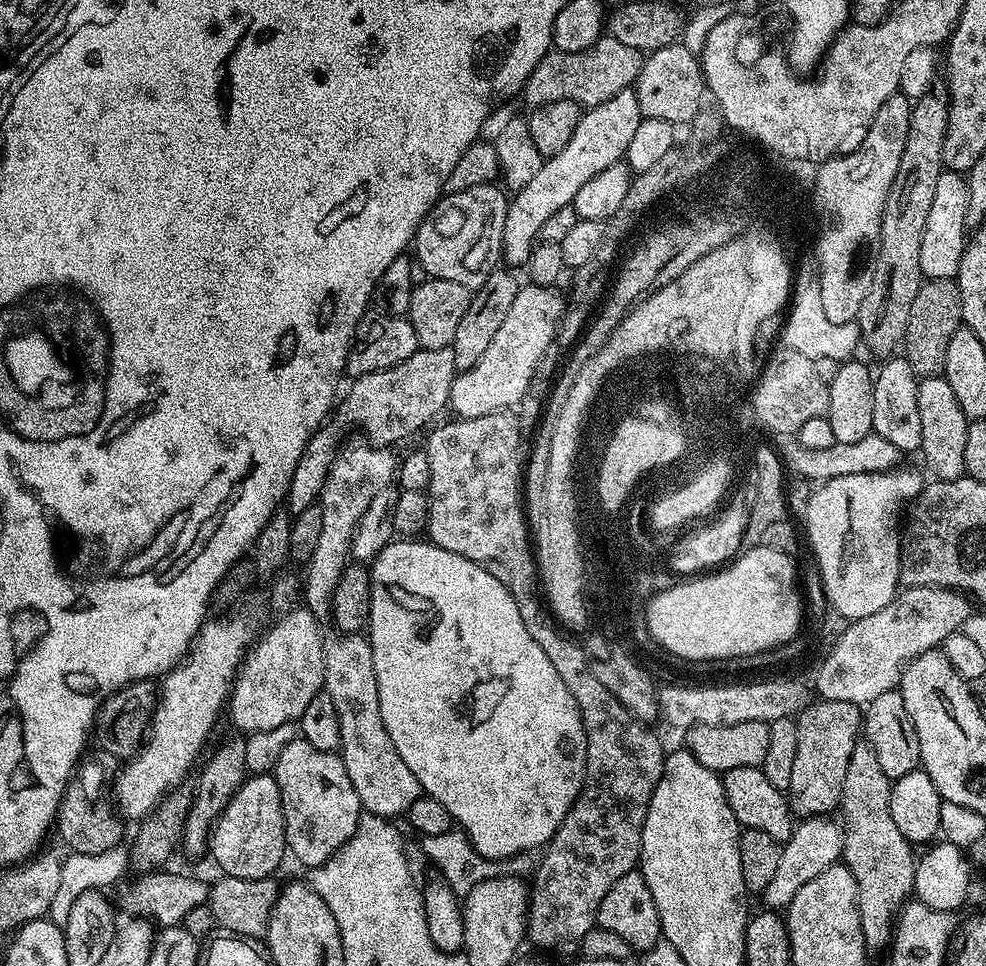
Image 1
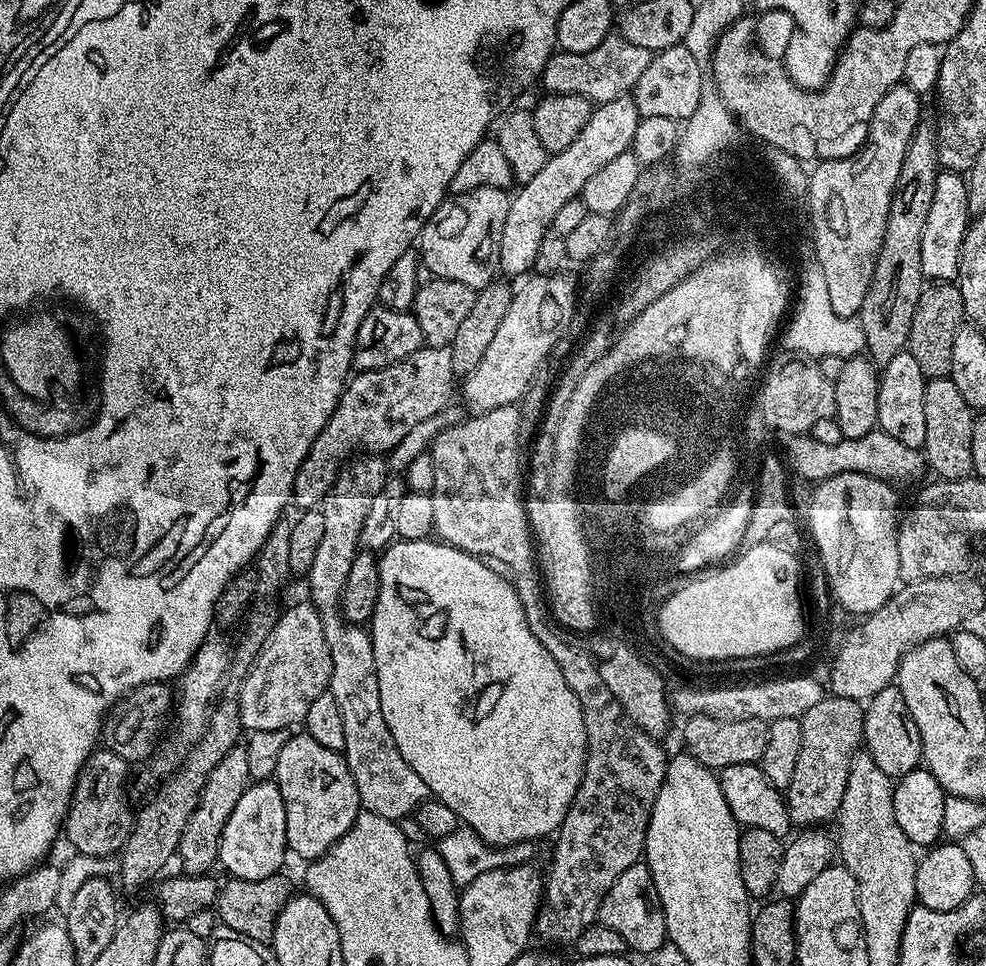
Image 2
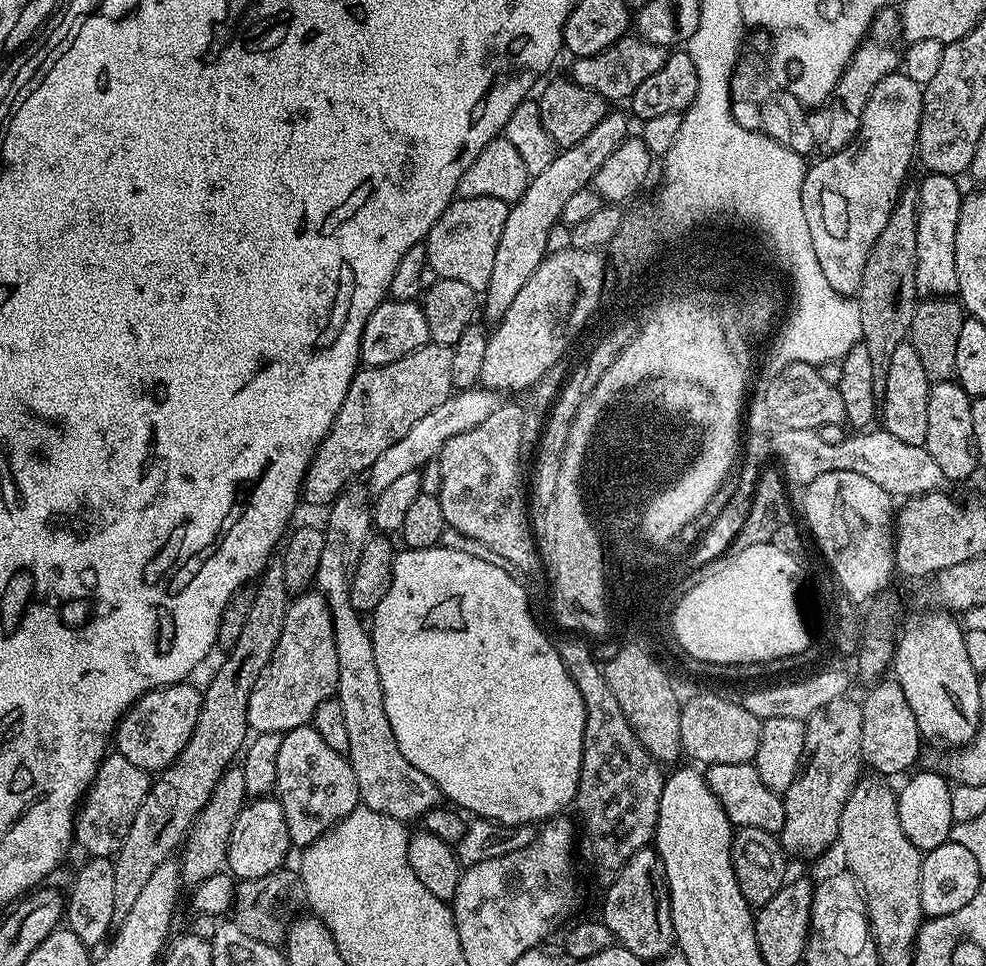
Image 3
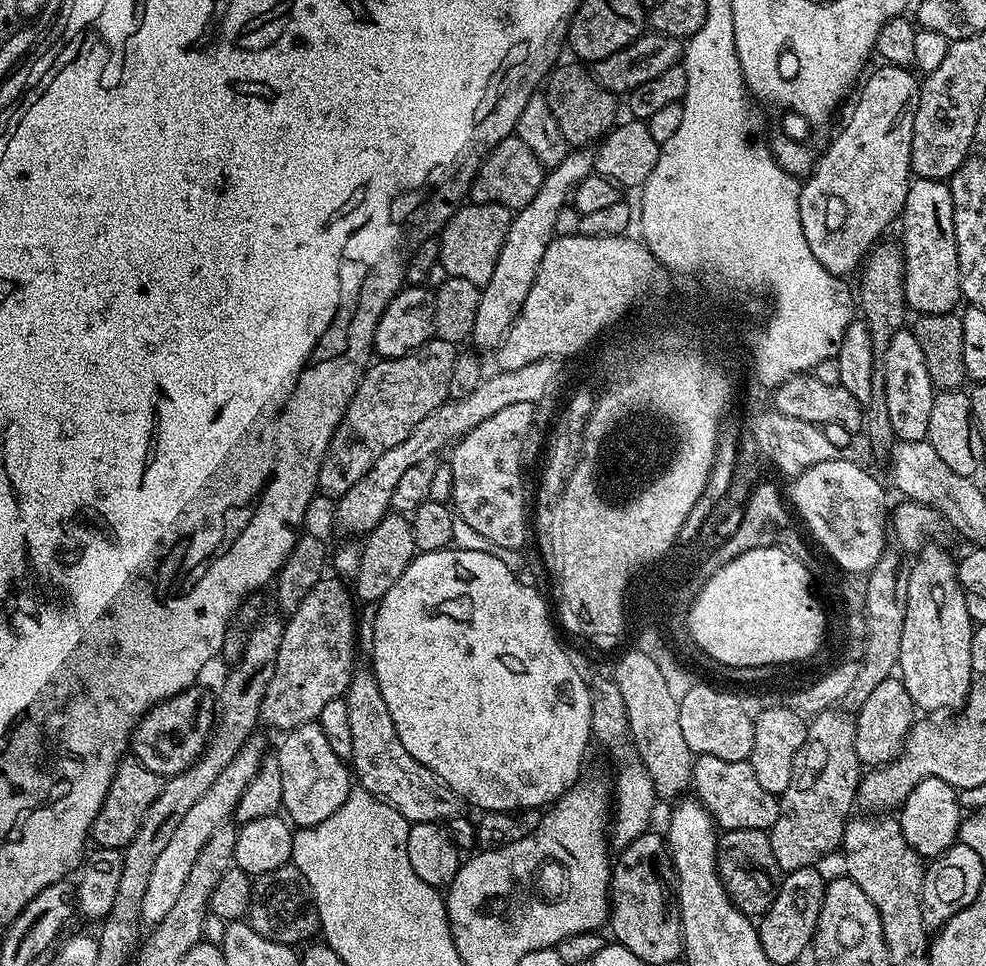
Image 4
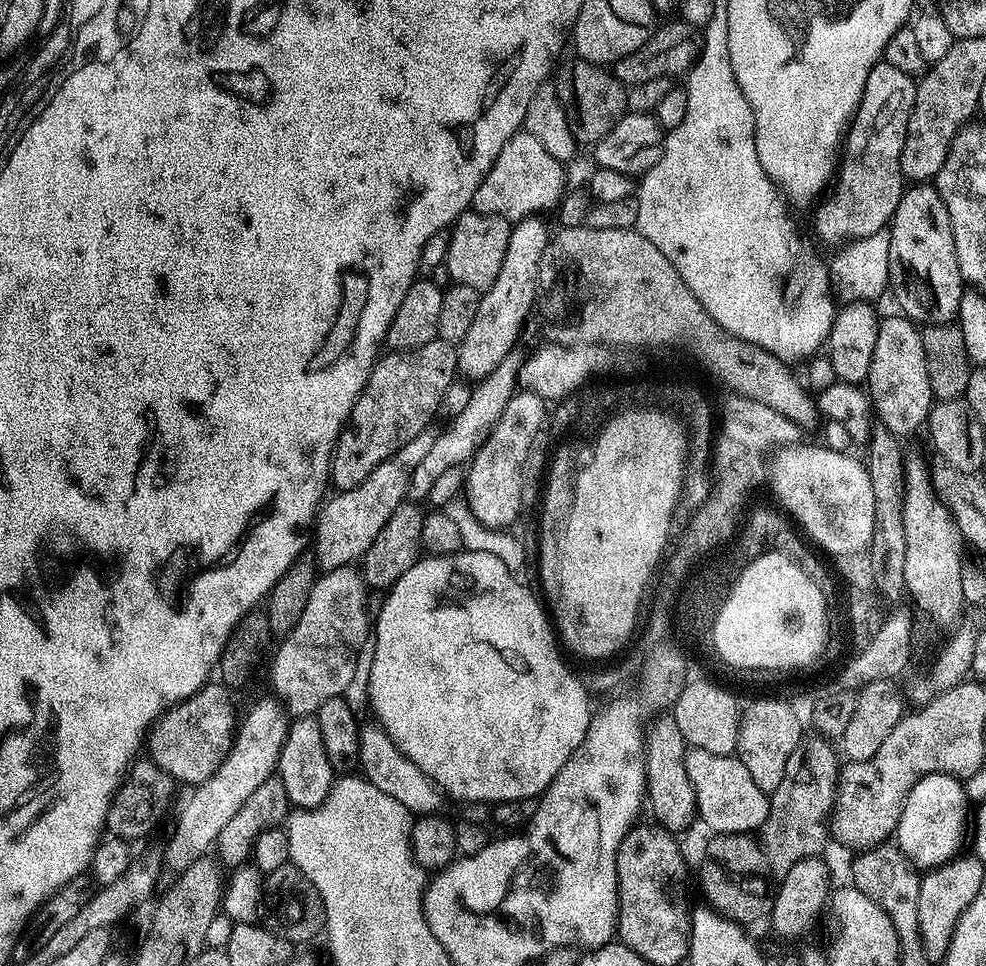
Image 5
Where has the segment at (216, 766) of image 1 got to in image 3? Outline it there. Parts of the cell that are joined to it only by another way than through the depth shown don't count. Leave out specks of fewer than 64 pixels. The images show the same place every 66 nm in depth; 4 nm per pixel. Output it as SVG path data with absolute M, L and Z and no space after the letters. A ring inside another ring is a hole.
M243 767L227 768L218 778L218 784L214 786L214 790L210 794L208 805L197 814L196 821L192 823L191 833L182 845L184 854L178 858L178 863L180 878L185 885L198 885L206 878L225 871L228 863L230 834L234 830L234 822L238 818L238 814L243 810L248 799Z

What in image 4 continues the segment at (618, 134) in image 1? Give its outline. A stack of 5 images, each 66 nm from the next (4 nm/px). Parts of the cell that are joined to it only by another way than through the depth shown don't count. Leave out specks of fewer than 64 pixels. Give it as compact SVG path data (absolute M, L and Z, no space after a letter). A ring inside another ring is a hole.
M580 146L569 151L558 166L547 169L542 186L526 206L522 206L513 215L510 230L506 230L506 242L502 242L502 254L498 254L498 262L494 266L494 275L480 289L478 315L474 318L474 330L471 343L480 348L495 350L499 348L510 326L516 320L518 310L522 310L522 302L526 302L526 294L530 294L530 286L534 286L534 278L538 274L538 266L542 262L542 254L546 254L546 246L556 236L554 218L558 218L558 210L569 203L570 193L582 182L582 178L593 175L594 156L587 147Z

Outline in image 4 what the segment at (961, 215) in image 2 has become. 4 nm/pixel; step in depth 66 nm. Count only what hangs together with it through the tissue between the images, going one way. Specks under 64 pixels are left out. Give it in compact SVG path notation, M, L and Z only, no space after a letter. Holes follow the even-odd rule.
M913 179L908 185L904 211L898 217L904 227L904 302L916 314L942 314L961 303L960 271L954 238L952 189L943 180Z

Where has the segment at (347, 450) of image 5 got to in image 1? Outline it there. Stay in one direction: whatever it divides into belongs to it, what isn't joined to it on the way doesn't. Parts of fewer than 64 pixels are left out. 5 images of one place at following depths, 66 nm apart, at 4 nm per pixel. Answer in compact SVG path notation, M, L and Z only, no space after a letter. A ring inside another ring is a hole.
M451 347L442 350L420 348L410 354L410 358L386 370L355 377L344 396L344 401L342 396L334 415L313 434L304 448L302 458L298 458L298 466L294 466L294 478L288 485L287 511L296 508L291 514L295 517L302 514L302 510L317 503L341 443L340 435L344 432L344 423L361 424L372 431L373 441L384 446L396 446L399 440L414 435L419 428L427 429L437 419L435 416L448 408L450 390L457 374L454 350Z

